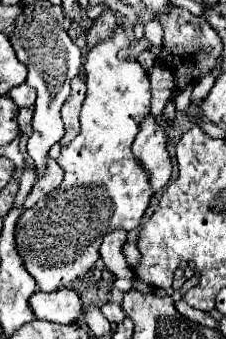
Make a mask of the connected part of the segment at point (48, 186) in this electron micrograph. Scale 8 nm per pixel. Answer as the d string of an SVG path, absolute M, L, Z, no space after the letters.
M49 159L49 163L47 163L47 173L37 179L37 183L33 185L33 189L31 189L29 197L25 199L23 207L25 207L25 209L27 209L27 207L33 207L39 199L43 199L45 195L49 195L61 181L63 181L63 169L57 165L55 159Z

